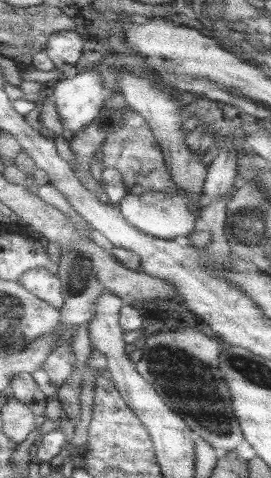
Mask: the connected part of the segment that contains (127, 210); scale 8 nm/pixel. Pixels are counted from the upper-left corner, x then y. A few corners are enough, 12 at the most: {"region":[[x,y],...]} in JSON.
{"region":[[188,192],[127,194],[121,216],[158,239],[189,237],[200,217]]}

